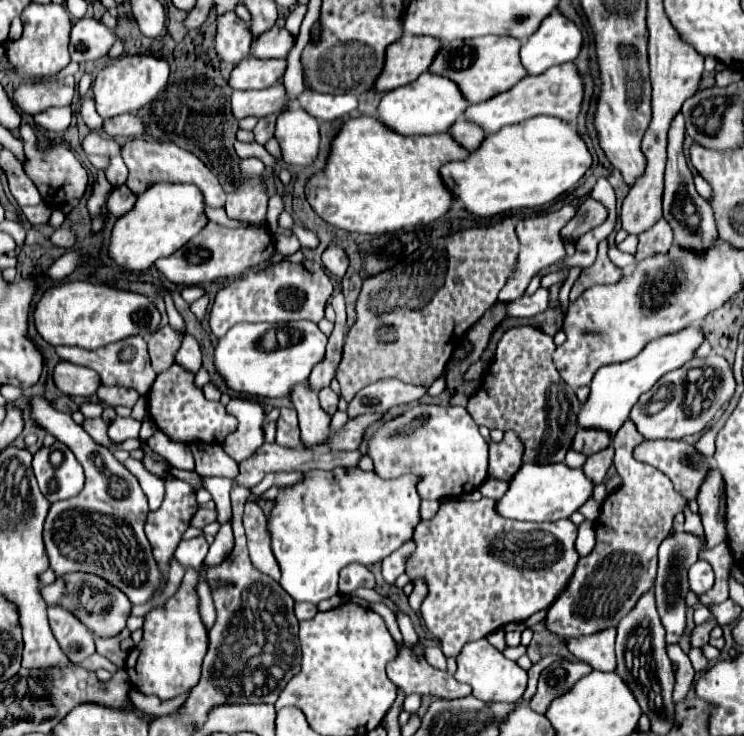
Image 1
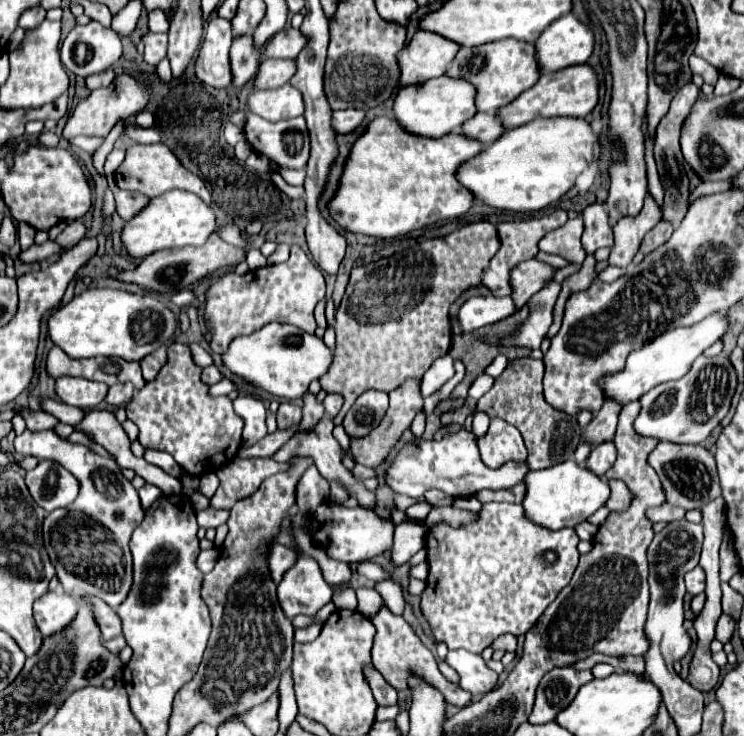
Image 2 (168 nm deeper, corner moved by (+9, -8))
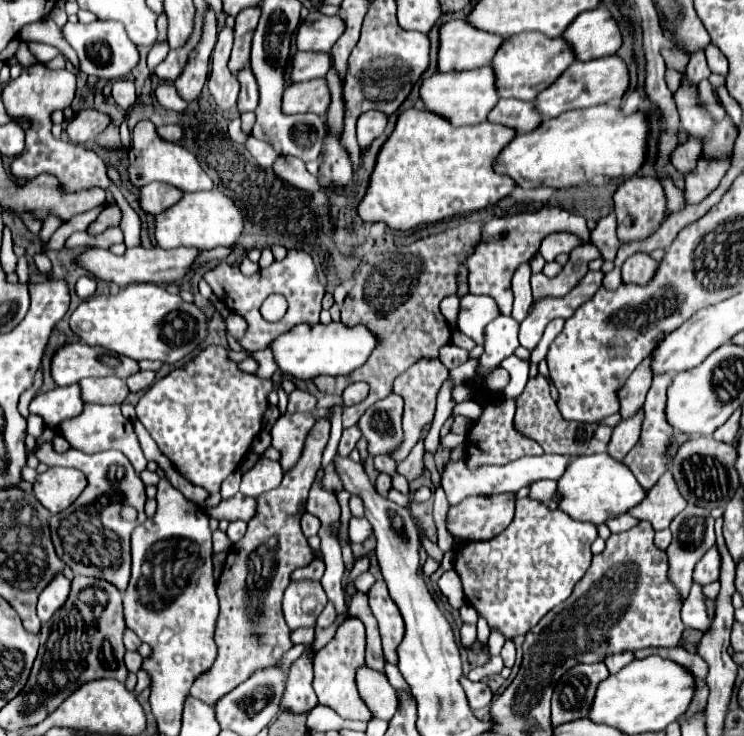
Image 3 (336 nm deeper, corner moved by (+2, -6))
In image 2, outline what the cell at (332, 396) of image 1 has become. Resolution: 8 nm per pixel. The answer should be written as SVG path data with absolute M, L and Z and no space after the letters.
M330 393L330 395L326 395L326 399L322 401L322 405L324 405L328 417L336 417L336 413L338 413L340 407L342 407L342 397Z

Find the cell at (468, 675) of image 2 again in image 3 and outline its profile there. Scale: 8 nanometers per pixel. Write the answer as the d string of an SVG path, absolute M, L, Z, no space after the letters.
M463 623L463 627L461 627L461 643L465 647L469 647L469 645L475 643L475 639L477 639L477 625Z

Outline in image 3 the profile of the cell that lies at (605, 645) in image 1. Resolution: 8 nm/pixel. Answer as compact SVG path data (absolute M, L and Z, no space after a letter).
M623 651L623 653L613 653L605 659L605 665L611 673L617 673L619 669L623 669L627 663L631 663L635 659L635 655L631 651Z

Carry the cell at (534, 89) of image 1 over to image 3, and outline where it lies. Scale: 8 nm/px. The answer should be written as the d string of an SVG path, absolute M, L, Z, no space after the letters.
M607 55L595 61L575 61L571 65L571 69L567 69L557 81L555 85L551 85L549 89L545 89L543 93L539 93L539 97L535 99L535 109L545 117L557 117L565 111L571 109L583 109L583 107L593 107L593 105L601 105L601 103L613 103L619 99L623 99L625 91L629 89L629 67L627 63L619 57L619 55Z

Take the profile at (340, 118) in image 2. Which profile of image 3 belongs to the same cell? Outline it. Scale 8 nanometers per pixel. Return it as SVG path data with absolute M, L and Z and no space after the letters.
M379 111L363 113L357 121L357 141L363 151L371 147L371 143L385 131L387 127L387 115Z

